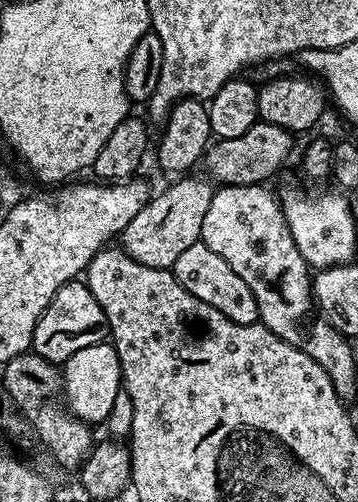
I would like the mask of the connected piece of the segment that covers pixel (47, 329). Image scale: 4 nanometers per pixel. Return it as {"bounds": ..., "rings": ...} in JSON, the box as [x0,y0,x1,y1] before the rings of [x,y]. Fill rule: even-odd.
{"bounds":[31,279,109,366],"rings":[[[74,279],[60,287],[58,294],[54,294],[50,306],[46,306],[42,318],[38,318],[38,326],[34,326],[31,351],[60,366],[74,354],[78,354],[78,350],[103,344],[109,336],[108,319],[102,306],[98,306],[94,294],[90,294],[87,283]]]}

